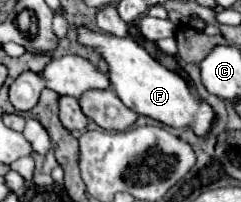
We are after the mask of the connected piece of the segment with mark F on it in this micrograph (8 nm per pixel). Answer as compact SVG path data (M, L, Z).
M79 29L79 41L83 45L93 47L99 51L105 61L109 63L109 79L111 87L115 89L117 97L135 113L151 117L161 121L167 127L187 127L197 137L207 137L213 125L213 119L217 117L213 107L205 103L201 97L195 97L187 85L187 81L175 73L163 67L159 61L155 61L147 51L133 41L131 37L113 37L107 33L91 33L87 29Z

